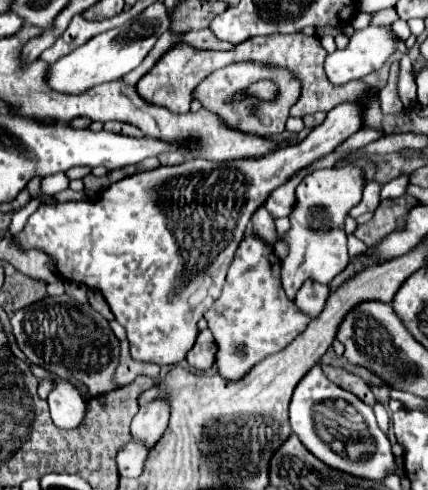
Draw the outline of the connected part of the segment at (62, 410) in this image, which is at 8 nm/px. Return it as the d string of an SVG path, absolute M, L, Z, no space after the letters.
M32 365L32 373L40 379L44 377L54 377L58 381L56 389L48 395L48 405L50 405L50 415L52 421L60 427L60 429L74 429L82 423L84 413L86 413L86 401L80 395L80 391L64 379L58 379L56 375L50 375L48 371Z

